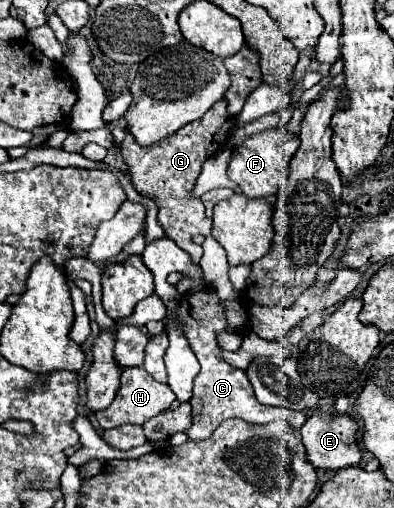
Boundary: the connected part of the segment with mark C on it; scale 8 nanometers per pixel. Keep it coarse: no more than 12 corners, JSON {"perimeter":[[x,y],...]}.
{"perimeter":[[211,288],[175,310],[201,370],[189,440],[227,418],[299,430],[303,412],[259,404],[245,372],[219,358],[223,302]]}

